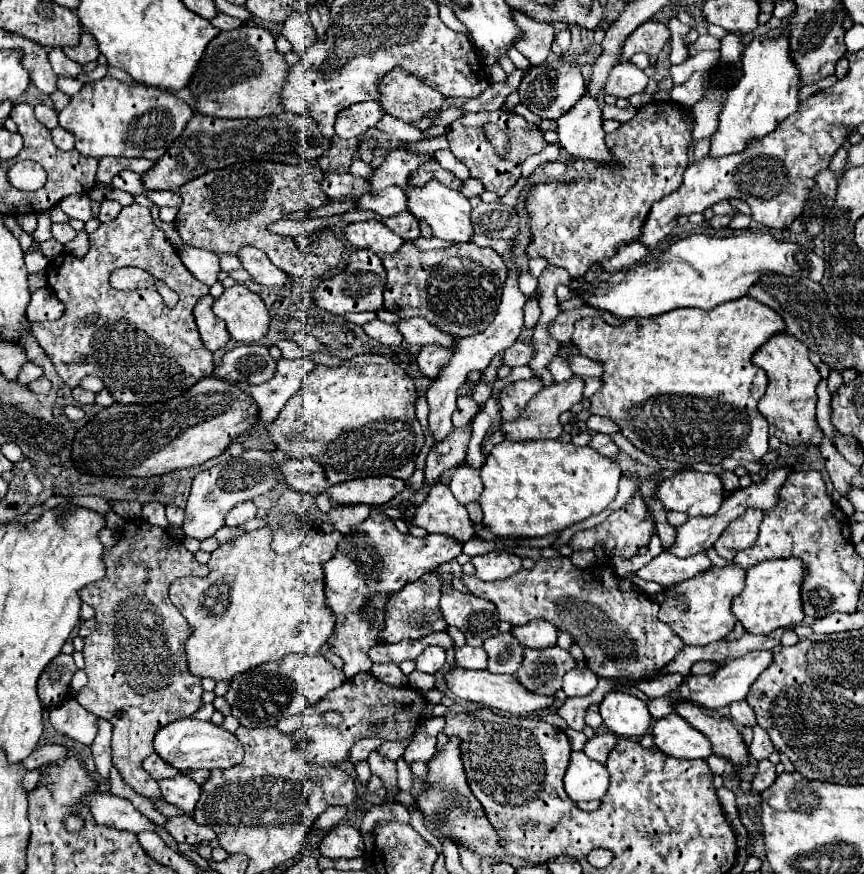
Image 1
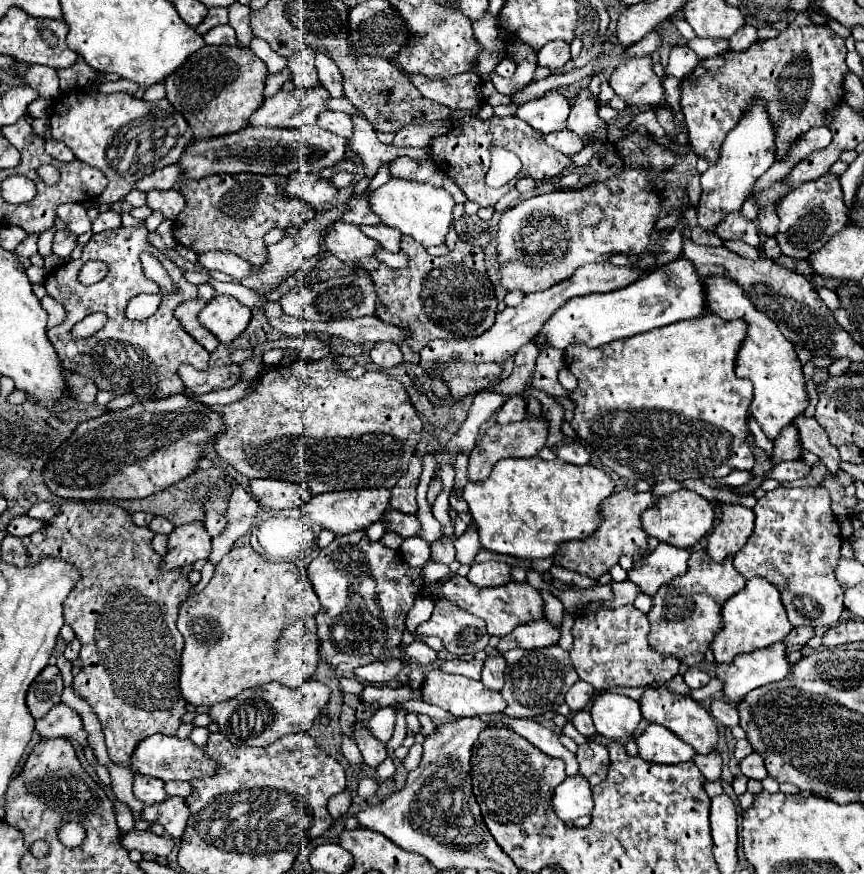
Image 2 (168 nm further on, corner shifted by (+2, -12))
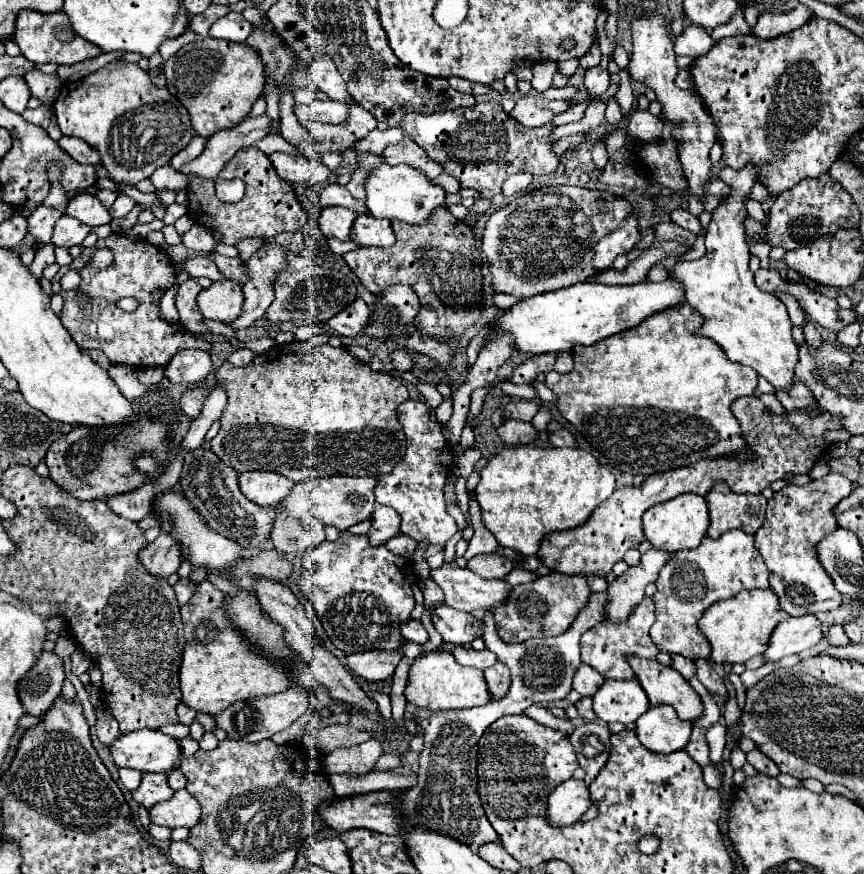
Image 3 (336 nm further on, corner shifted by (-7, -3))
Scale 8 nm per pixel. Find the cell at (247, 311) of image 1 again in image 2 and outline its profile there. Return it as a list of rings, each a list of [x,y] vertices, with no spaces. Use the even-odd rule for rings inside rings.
[[[215,296],[205,304],[197,318],[219,342],[231,344],[246,329],[252,314],[233,296]]]

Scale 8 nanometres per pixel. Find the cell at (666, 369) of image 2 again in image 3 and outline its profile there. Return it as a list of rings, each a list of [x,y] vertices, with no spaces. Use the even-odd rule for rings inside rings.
[[[684,303],[662,315],[652,315],[642,327],[614,335],[614,339],[602,339],[602,343],[594,343],[594,347],[574,347],[572,373],[546,373],[546,385],[558,395],[560,413],[604,455],[612,469],[632,475],[652,475],[688,467],[706,457],[718,459],[732,455],[738,457],[738,461],[756,457],[752,449],[748,453],[748,443],[730,407],[738,397],[754,393],[758,373],[750,367],[730,363],[716,341],[696,335],[702,323],[704,317]]]

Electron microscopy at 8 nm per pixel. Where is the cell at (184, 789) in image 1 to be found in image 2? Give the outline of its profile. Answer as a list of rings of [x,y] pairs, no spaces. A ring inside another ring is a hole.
[[[167,798],[161,804],[145,806],[143,808],[143,820],[145,822],[159,822],[171,838],[181,838],[185,832],[185,824],[189,818],[189,808],[183,798]]]

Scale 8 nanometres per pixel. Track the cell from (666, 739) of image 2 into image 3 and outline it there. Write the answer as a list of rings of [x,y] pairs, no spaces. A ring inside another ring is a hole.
[[[650,707],[646,715],[636,721],[636,735],[640,743],[654,753],[674,753],[688,745],[692,725],[678,719],[670,707]]]

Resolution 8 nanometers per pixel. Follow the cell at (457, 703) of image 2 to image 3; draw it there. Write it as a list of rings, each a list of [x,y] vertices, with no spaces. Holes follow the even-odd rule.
[[[432,651],[422,653],[410,667],[408,685],[404,691],[406,699],[416,707],[426,707],[430,711],[448,711],[448,709],[470,709],[478,705],[486,705],[492,701],[490,691],[486,687],[484,673],[474,667],[458,665],[452,653]]]

